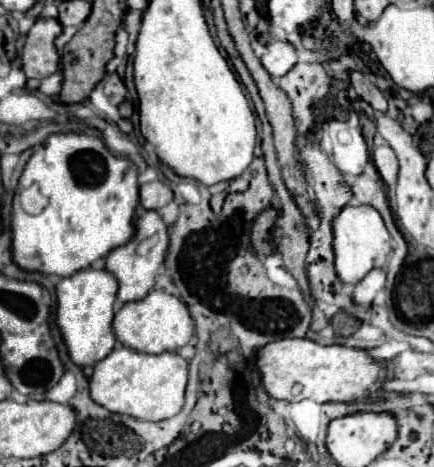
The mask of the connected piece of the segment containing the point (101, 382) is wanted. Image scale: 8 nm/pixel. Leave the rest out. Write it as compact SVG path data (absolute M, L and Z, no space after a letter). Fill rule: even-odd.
M118 345L108 357L94 365L90 377L90 397L104 409L132 415L144 421L162 421L180 413L188 381L188 361L176 353L146 355Z

